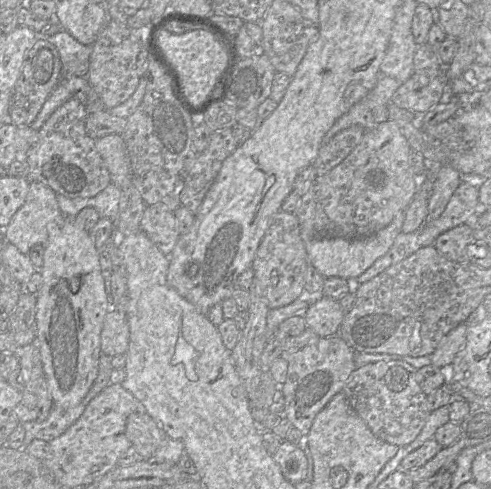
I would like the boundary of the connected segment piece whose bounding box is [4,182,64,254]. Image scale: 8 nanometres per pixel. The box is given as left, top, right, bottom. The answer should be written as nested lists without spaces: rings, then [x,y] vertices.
[[[31,182],[26,200],[4,229],[7,242],[23,254],[28,254],[36,244],[43,244],[49,237],[48,225],[62,214],[56,193],[41,182]]]

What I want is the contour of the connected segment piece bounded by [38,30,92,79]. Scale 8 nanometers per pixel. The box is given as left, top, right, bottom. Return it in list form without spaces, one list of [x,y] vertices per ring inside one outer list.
[[[66,30],[53,35],[38,35],[38,39],[45,39],[58,50],[62,63],[62,79],[66,77],[86,77],[92,45],[78,42]]]

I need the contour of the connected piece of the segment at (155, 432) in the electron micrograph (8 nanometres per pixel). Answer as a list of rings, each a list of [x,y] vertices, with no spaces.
[[[147,412],[129,415],[126,434],[142,460],[151,460],[166,437],[160,425]]]

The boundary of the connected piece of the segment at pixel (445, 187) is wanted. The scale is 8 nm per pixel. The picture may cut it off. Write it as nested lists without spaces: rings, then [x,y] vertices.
[[[444,164],[437,173],[428,203],[427,220],[437,219],[465,177],[454,167]]]

